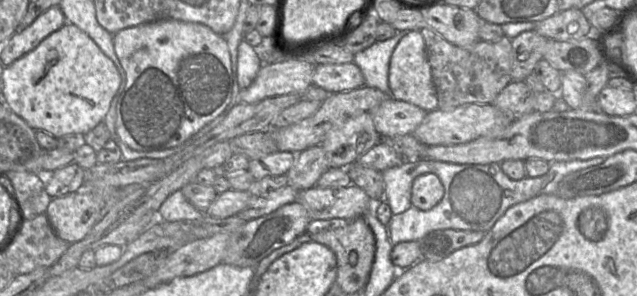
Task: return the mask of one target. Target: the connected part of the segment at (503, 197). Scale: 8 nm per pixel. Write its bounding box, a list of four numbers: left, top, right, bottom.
[383,156,606,245]

